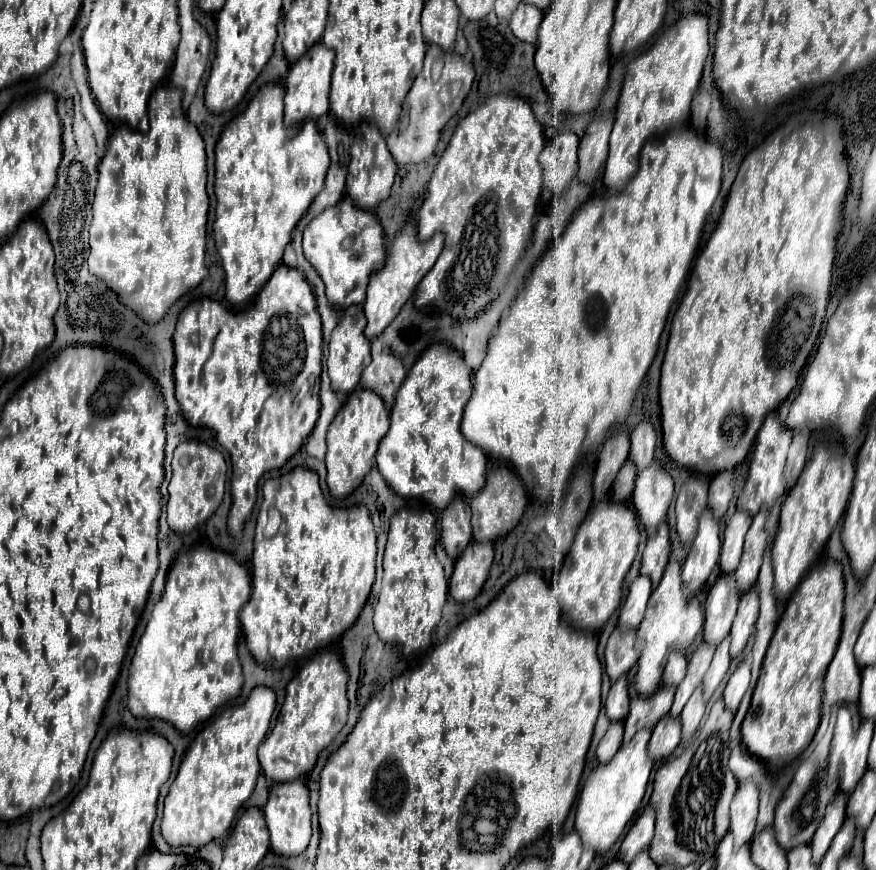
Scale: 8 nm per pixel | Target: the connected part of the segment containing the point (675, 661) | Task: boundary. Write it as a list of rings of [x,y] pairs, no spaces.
[[[681,652],[671,654],[669,662],[665,666],[665,672],[663,672],[663,682],[667,686],[677,688],[679,682],[685,678],[685,672],[687,672],[687,660],[685,660],[685,656]]]

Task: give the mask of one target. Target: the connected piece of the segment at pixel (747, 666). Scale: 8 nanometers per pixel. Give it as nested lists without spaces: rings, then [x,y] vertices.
[[[743,660],[737,666],[737,670],[731,674],[731,678],[729,678],[727,686],[725,686],[725,692],[723,692],[723,702],[725,702],[727,710],[737,712],[737,708],[741,704],[741,698],[747,692],[749,680],[751,680],[751,662]]]

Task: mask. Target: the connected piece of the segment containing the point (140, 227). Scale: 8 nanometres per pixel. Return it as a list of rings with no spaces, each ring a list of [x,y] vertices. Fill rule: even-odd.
[[[159,88],[153,92],[151,100],[149,100],[149,130],[147,132],[137,132],[137,130],[129,130],[127,126],[117,128],[111,136],[109,136],[109,148],[107,154],[103,156],[101,164],[99,164],[99,182],[97,182],[97,190],[95,190],[95,200],[93,200],[93,220],[91,220],[91,230],[89,230],[89,272],[93,276],[97,276],[99,280],[103,280],[109,290],[113,290],[119,300],[131,308],[133,312],[137,312],[139,318],[143,318],[149,324],[155,324],[159,320],[163,320],[163,316],[167,314],[167,310],[191,288],[199,286],[205,276],[207,276],[207,266],[205,266],[205,226],[207,226],[207,212],[209,212],[209,196],[207,196],[207,154],[205,154],[205,142],[197,130],[195,124],[191,124],[185,116],[185,112],[181,110],[181,90],[173,90],[173,88]]]

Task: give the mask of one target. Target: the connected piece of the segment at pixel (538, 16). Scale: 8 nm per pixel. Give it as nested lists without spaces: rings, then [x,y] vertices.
[[[521,2],[521,6],[511,16],[509,28],[513,30],[513,34],[517,38],[521,38],[521,42],[535,44],[541,20],[543,20],[543,12],[541,10],[537,10],[535,6],[529,6],[525,2]]]

